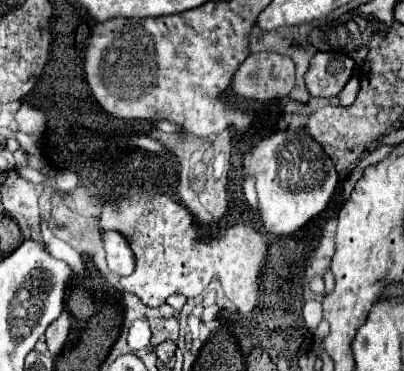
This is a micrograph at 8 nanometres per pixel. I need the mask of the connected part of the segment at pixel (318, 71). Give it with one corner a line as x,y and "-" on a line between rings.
318,51
306,73
306,87
312,97
338,97
354,73
354,61
342,53

